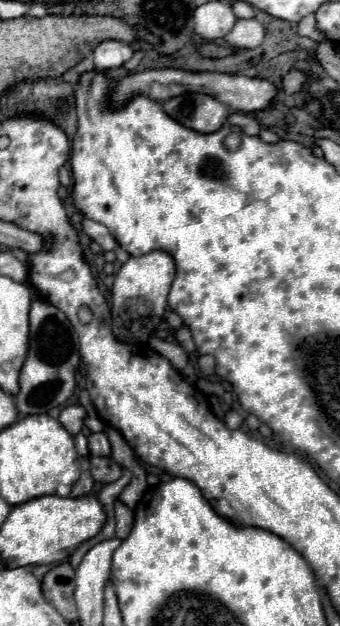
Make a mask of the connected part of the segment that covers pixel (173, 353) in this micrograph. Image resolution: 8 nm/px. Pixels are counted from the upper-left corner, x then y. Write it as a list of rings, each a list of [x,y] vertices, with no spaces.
[[[152,337],[148,343],[150,343],[150,347],[154,351],[164,355],[172,363],[174,369],[182,371],[188,365],[188,355],[186,355],[186,351],[178,343],[170,343],[170,341],[164,341],[164,339],[158,339],[158,337]]]

